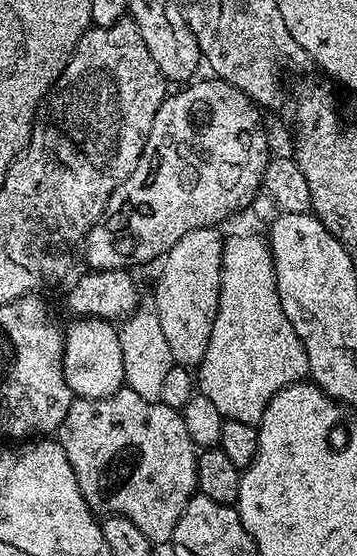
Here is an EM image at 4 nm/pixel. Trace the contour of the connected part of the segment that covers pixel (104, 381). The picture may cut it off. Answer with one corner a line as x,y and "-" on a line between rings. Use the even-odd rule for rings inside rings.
81,316
62,334
64,378
77,398
108,397
125,388
122,343
117,326
111,320

